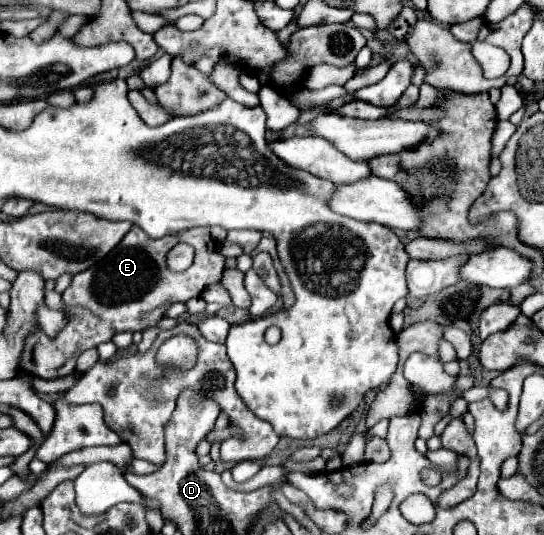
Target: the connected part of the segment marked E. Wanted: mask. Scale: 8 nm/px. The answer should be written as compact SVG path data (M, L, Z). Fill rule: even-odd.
M133 226L111 254L107 254L89 270L73 276L71 286L63 292L63 300L69 306L67 326L55 340L47 338L39 328L33 332L33 336L27 336L19 370L39 378L61 378L73 374L75 360L83 350L111 340L117 332L137 332L155 326L165 316L171 304L197 298L201 296L205 286L217 284L223 276L223 270L225 258L215 248L215 240L211 238L209 228L191 228L177 236L155 240L149 238L141 228ZM177 242L189 242L195 248L195 260L185 272L173 272L167 268L167 252ZM145 306L149 314L147 320L143 318ZM81 308L89 310L99 320L85 320L85 316L81 316Z

